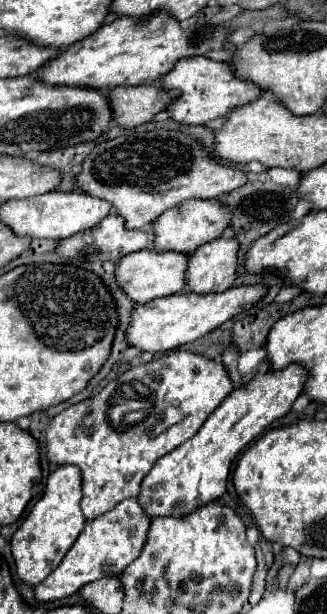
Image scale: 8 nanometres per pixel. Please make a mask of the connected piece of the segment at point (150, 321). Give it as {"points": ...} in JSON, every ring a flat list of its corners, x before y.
{"points":[[252,284,252,286,234,286,220,294,208,294,208,296,196,296,194,292,178,292,166,298,156,298,146,304,138,304,132,314,132,326,126,334,130,346,140,348,142,352,168,352,182,344,194,342,202,338,204,334,216,330,226,320,238,316,244,310,250,310,256,302,260,302,268,292,268,286,264,284]]}

